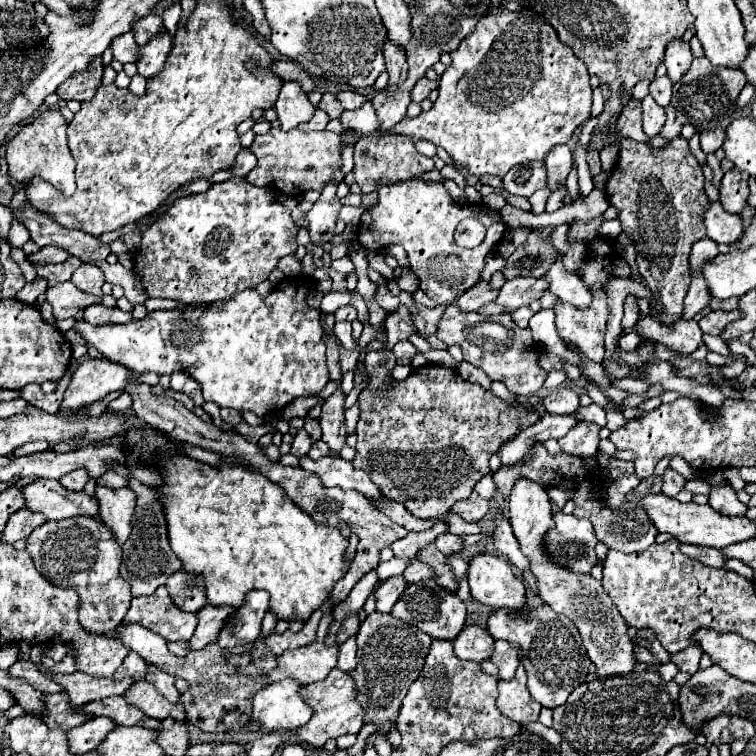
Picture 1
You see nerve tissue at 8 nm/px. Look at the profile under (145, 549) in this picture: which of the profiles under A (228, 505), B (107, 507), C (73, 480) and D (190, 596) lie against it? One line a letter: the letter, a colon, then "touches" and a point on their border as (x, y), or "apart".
A: touches (166, 528)
B: touches (133, 512)
C: apart
D: touches (170, 575)

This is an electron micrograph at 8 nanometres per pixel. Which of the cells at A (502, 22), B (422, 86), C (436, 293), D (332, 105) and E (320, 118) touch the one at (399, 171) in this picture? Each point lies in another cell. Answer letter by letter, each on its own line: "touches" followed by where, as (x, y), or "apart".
A: touches (400, 134)
B: apart
C: touches (397, 182)
D: apart
E: apart

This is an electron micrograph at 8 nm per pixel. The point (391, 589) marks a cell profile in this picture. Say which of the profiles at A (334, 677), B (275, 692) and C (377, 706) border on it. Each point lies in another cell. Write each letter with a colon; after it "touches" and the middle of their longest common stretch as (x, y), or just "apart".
A: apart
B: apart
C: touches (382, 612)

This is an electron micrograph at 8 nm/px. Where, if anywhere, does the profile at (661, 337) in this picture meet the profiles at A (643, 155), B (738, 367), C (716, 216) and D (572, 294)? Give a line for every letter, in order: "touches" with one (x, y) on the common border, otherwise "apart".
A: touches (668, 323)
B: apart
C: apart
D: apart

